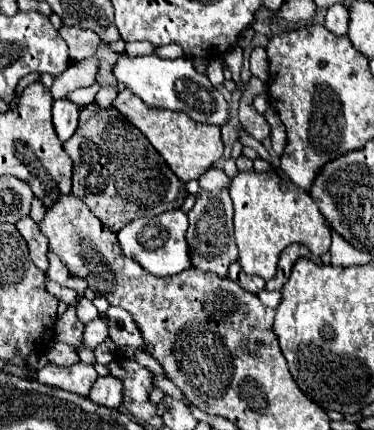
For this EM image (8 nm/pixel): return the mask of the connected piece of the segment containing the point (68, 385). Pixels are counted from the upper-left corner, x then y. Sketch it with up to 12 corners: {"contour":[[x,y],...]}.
{"contour":[[47,364],[37,382],[79,396],[89,394],[97,372],[91,364]]}

